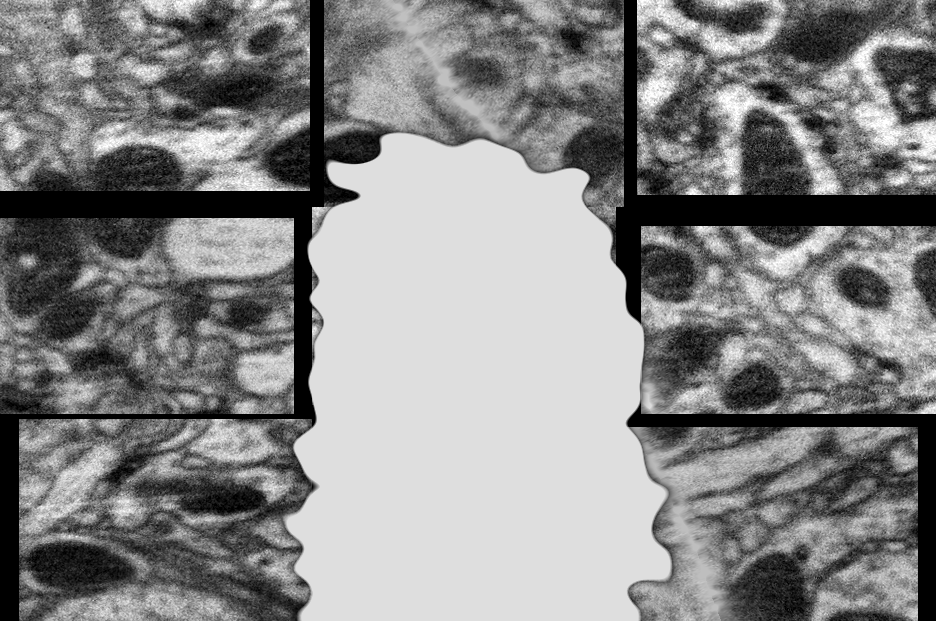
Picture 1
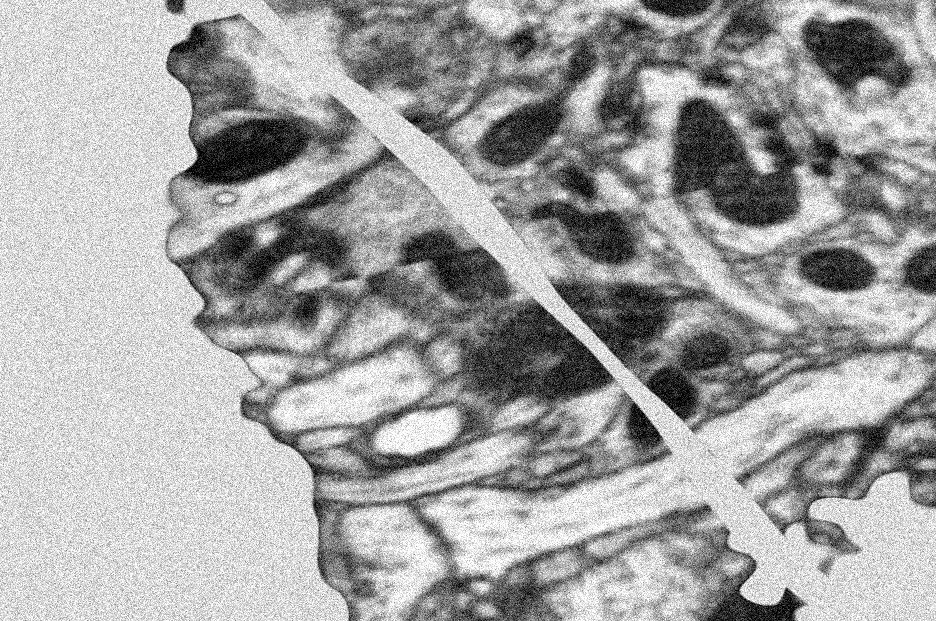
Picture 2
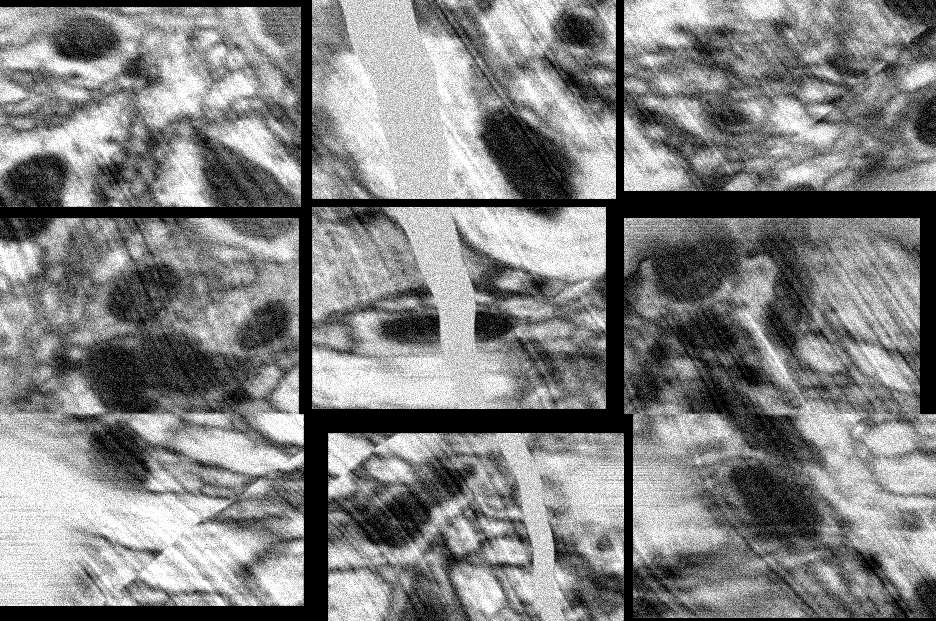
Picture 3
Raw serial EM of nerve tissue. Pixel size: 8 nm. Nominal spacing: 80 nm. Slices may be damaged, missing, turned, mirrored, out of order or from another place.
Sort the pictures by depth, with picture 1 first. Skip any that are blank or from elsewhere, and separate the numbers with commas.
1, 2, 3

